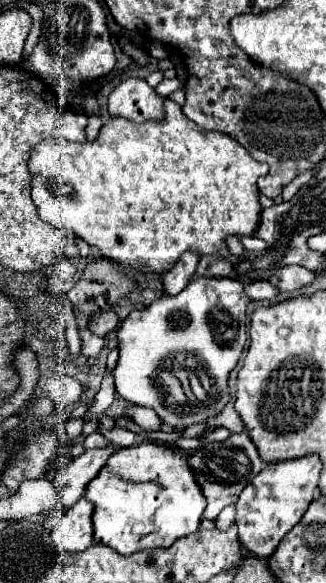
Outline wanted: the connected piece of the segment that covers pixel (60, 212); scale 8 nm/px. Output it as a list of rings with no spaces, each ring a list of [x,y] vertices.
[[[172,100],[166,102],[166,118],[162,122],[142,122],[142,124],[134,124],[130,120],[122,120],[122,118],[106,118],[100,136],[94,142],[82,142],[82,144],[74,144],[74,142],[66,142],[62,138],[54,138],[54,140],[46,140],[44,144],[38,144],[32,152],[30,158],[30,174],[32,174],[32,200],[38,208],[38,214],[42,220],[48,220],[54,226],[64,226],[68,230],[72,230],[78,238],[82,238],[84,242],[88,242],[90,246],[94,246],[98,250],[98,254],[102,258],[114,260],[118,264],[122,264],[124,268],[130,270],[138,270],[144,274],[164,274],[168,272],[184,252],[196,252],[200,256],[220,256],[226,258],[230,256],[228,252],[228,244],[226,244],[226,236],[252,236],[260,224],[260,192],[256,186],[256,180],[264,174],[268,174],[268,166],[262,162],[256,162],[236,140],[230,140],[230,136],[220,134],[220,132],[208,132],[204,128],[198,128],[192,120],[186,120],[186,116],[182,114],[182,108],[178,104],[174,104]]]

